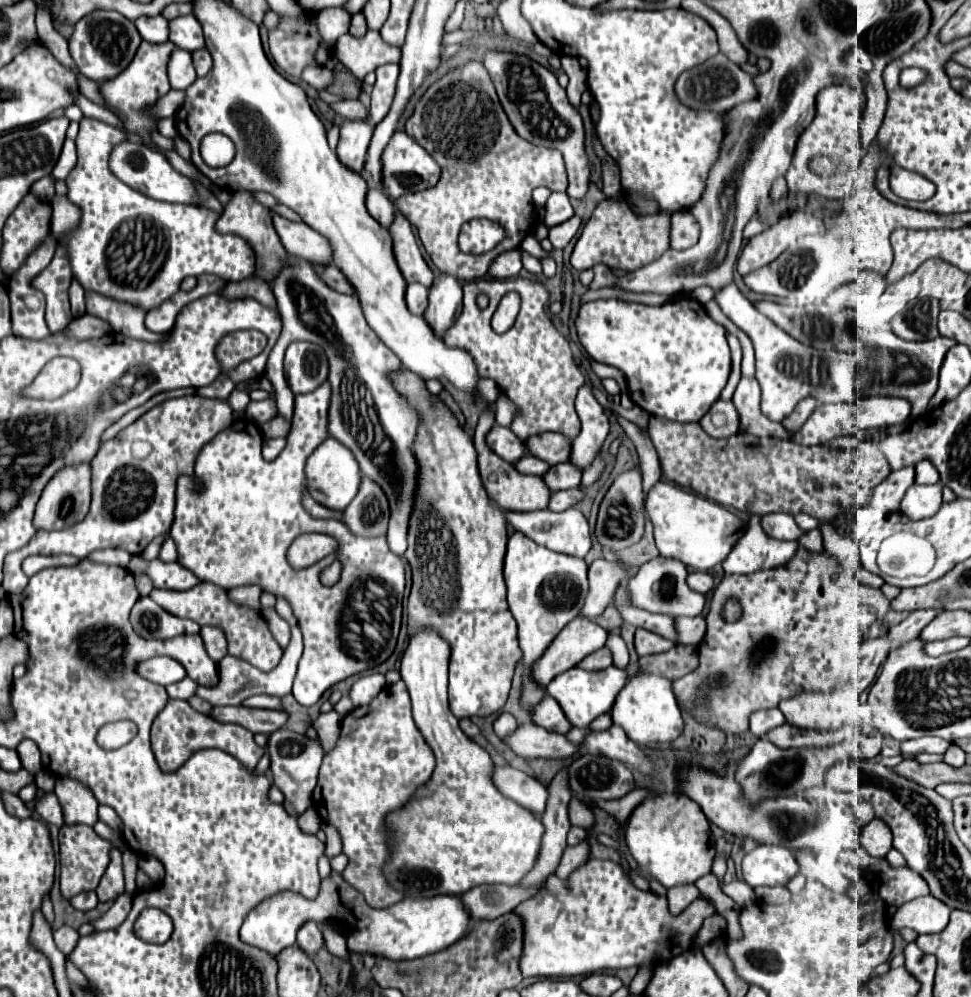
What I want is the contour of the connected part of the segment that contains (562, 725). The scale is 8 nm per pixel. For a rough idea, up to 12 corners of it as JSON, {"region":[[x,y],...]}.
{"region":[[553,697],[543,699],[533,721],[567,733],[573,725]]}

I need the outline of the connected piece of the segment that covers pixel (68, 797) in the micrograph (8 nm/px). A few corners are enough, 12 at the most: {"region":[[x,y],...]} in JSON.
{"region":[[55,777],[67,825],[93,825],[97,799],[77,779]]}

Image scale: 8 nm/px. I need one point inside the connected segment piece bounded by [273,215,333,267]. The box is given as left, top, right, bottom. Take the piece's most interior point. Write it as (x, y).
(299, 239)

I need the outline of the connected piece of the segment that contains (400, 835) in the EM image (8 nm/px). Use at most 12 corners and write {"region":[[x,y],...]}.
{"region":[[411,635],[401,679],[437,757],[387,817],[409,897],[515,885],[545,833],[493,783],[447,703],[449,643]]}

